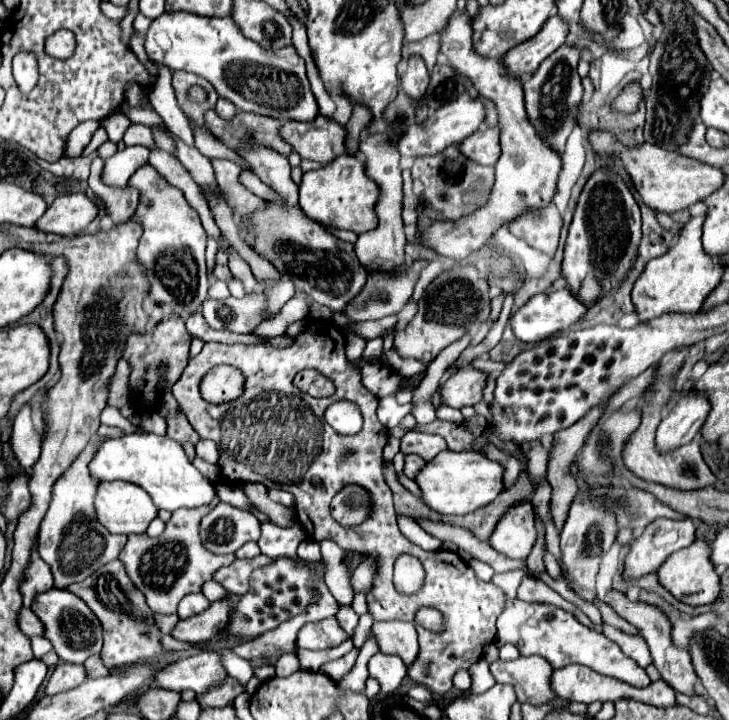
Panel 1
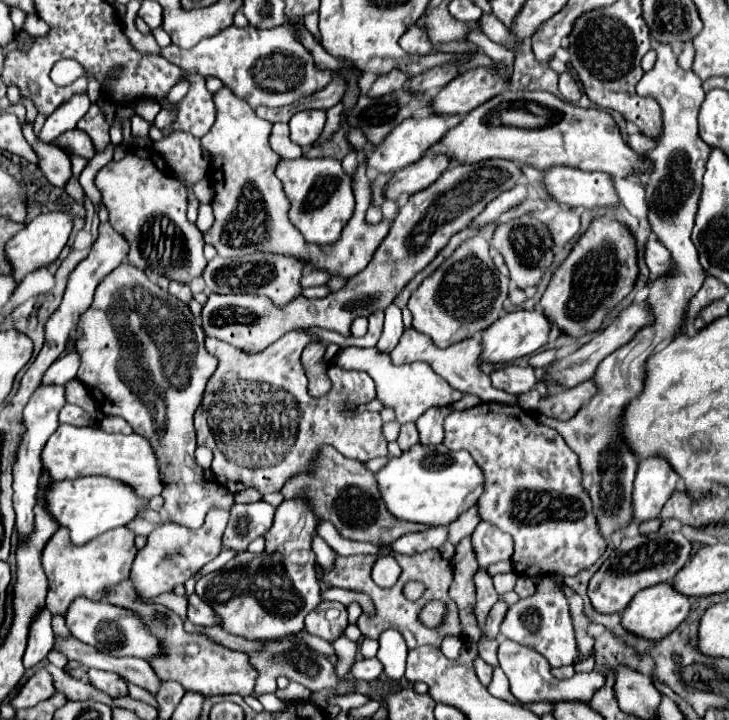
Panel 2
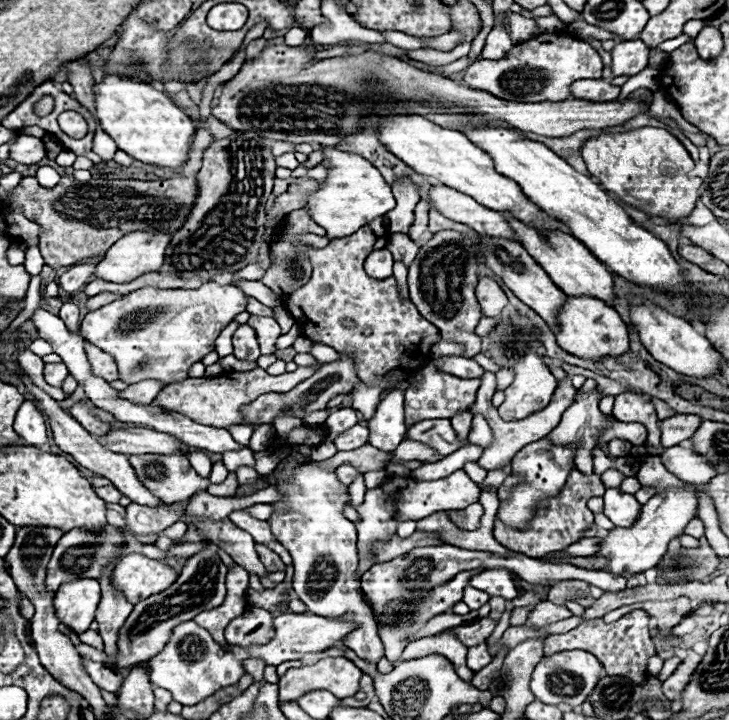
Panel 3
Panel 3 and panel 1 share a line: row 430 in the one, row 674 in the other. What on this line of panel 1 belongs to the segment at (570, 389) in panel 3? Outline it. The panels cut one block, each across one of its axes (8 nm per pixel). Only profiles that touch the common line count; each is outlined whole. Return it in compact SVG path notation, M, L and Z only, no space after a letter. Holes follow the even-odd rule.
M520 656L512 662L496 660L490 664L490 672L496 678L496 682L512 684L520 702L544 704L556 698L554 692L550 692L552 668L540 656Z

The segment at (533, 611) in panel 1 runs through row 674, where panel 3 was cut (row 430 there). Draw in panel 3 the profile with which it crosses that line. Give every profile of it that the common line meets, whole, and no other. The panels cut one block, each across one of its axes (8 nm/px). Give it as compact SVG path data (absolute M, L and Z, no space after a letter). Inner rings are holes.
M614 422L612 428L602 432L602 438L600 438L596 448L602 448L612 438L627 440L635 446L644 445L647 441L647 436L648 430L640 422Z

